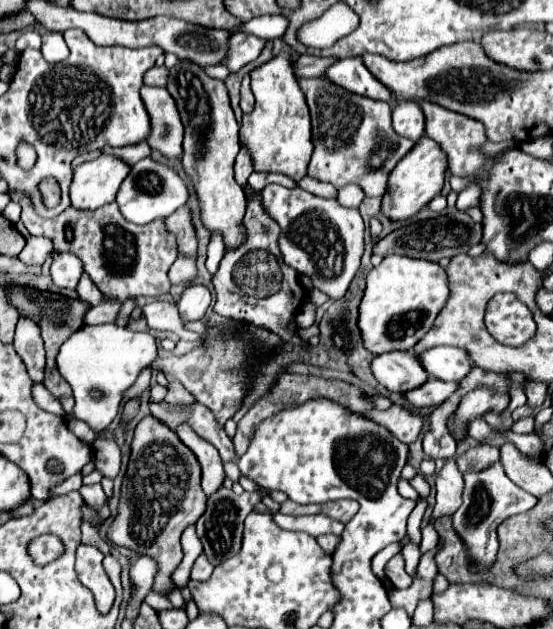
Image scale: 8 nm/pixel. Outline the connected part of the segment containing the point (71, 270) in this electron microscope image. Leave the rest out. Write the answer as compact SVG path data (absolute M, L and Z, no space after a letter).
M54 251L52 265L50 265L50 277L58 287L76 289L80 275L82 275L82 263L76 255L70 251Z

